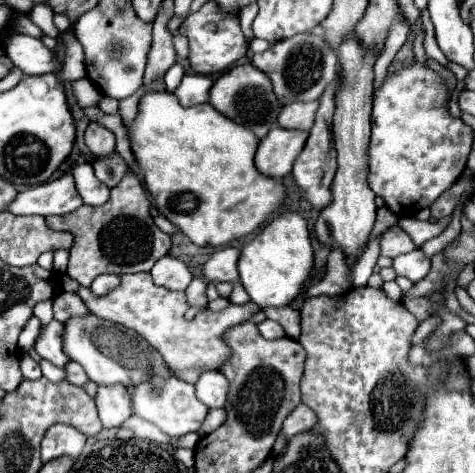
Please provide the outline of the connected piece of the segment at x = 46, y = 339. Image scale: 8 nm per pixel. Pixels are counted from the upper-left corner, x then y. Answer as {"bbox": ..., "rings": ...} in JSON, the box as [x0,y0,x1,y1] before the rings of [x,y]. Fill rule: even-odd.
{"bbox":[35,320,69,368],"rings":[[[53,320],[45,328],[45,332],[37,338],[35,350],[43,360],[49,360],[51,364],[65,368],[69,364],[69,358],[63,352],[63,324]]]}

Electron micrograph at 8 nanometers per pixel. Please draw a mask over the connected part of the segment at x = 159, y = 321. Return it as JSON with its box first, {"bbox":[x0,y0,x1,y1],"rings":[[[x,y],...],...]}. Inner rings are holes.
{"bbox":[77,272,259,376],"rings":[[[149,272],[123,274],[119,286],[101,298],[95,298],[89,288],[81,288],[77,294],[83,298],[87,308],[99,318],[111,320],[141,334],[155,350],[163,354],[175,376],[179,376],[179,372],[183,370],[219,370],[231,358],[231,348],[223,340],[223,334],[229,328],[251,320],[251,316],[259,312],[259,306],[255,302],[245,302],[241,306],[231,302],[221,312],[213,312],[207,308],[191,316],[191,304],[187,302],[185,292],[173,292],[155,286]]]}

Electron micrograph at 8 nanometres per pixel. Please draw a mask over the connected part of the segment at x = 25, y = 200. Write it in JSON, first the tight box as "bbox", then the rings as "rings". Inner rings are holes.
{"bbox":[11,174,81,216],"rings":[[[63,174],[61,178],[41,184],[41,186],[31,186],[11,202],[11,212],[13,214],[39,214],[39,216],[49,216],[49,214],[69,214],[81,206],[81,196],[75,188],[75,180],[71,174]]]}

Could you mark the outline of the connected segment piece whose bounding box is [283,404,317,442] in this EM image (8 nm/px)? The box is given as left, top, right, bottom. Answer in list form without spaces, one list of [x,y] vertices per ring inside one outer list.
[[[299,404],[299,406],[295,408],[295,412],[291,412],[291,414],[285,418],[285,422],[283,422],[283,432],[285,432],[285,436],[287,436],[287,442],[289,442],[289,438],[291,438],[293,434],[299,434],[299,432],[303,432],[303,430],[311,430],[313,424],[317,424],[315,412],[313,412],[311,408],[307,408],[305,404]]]

